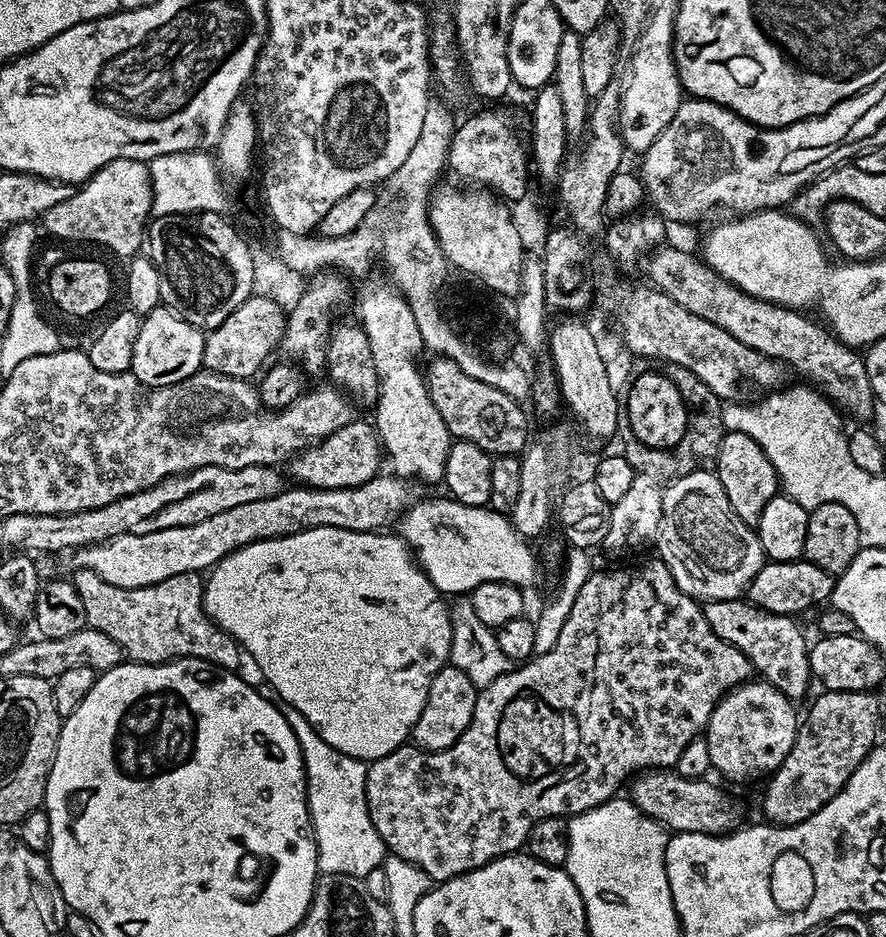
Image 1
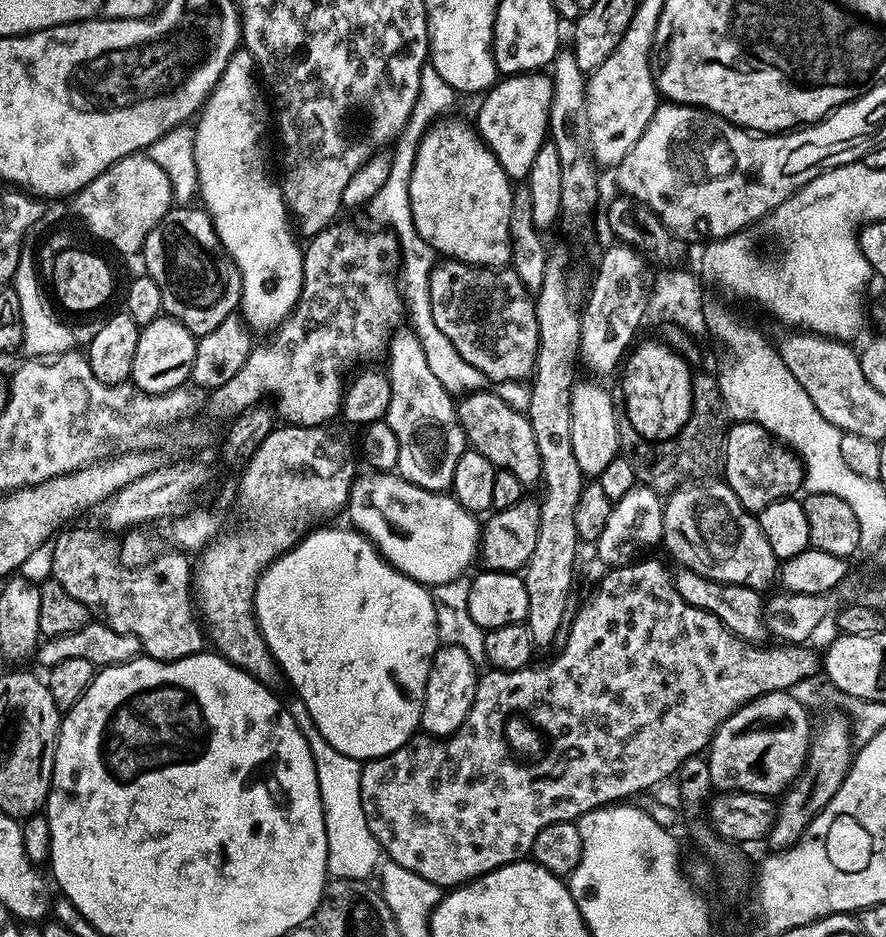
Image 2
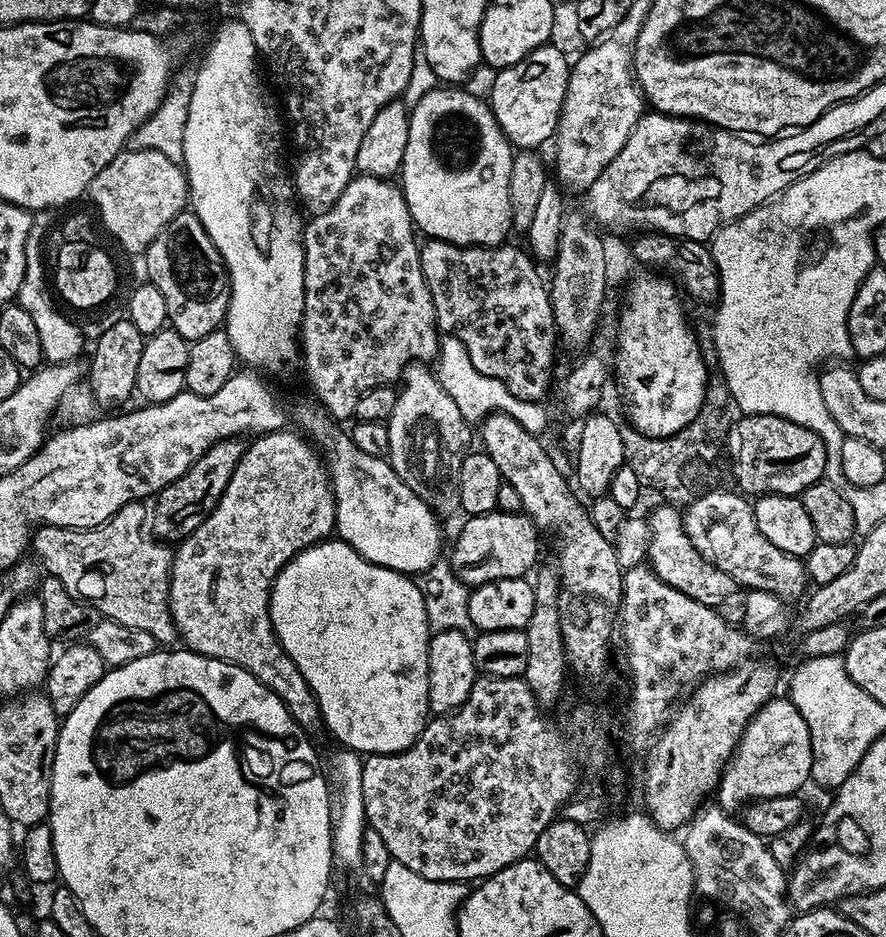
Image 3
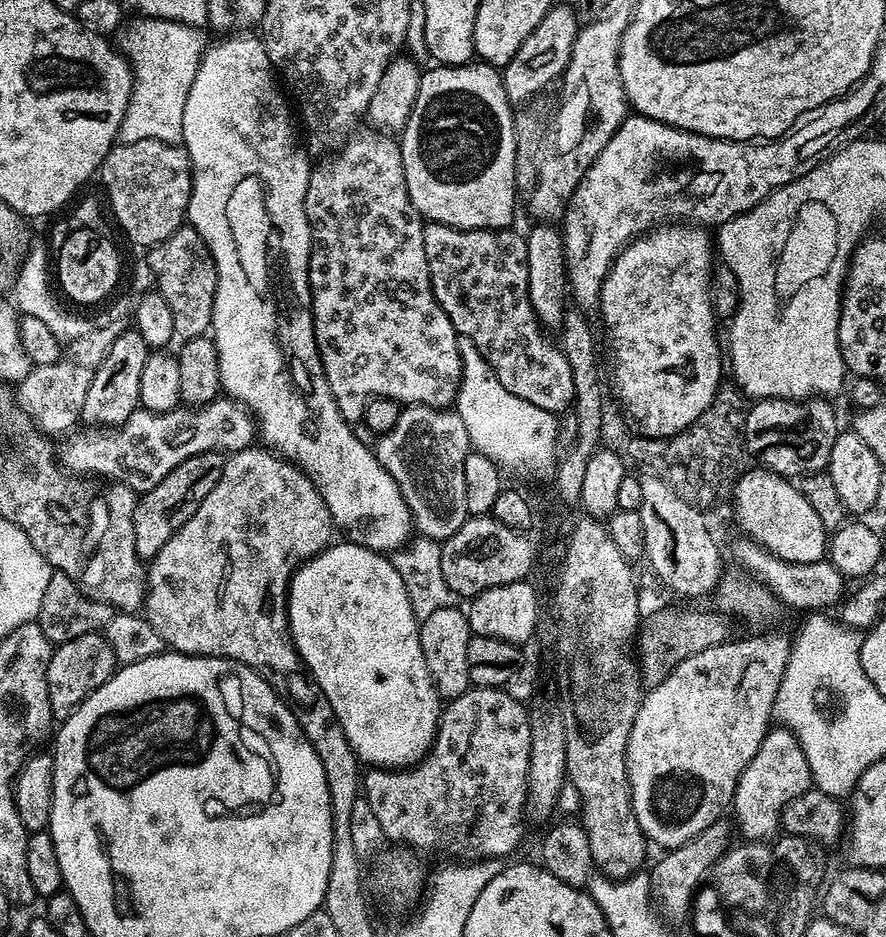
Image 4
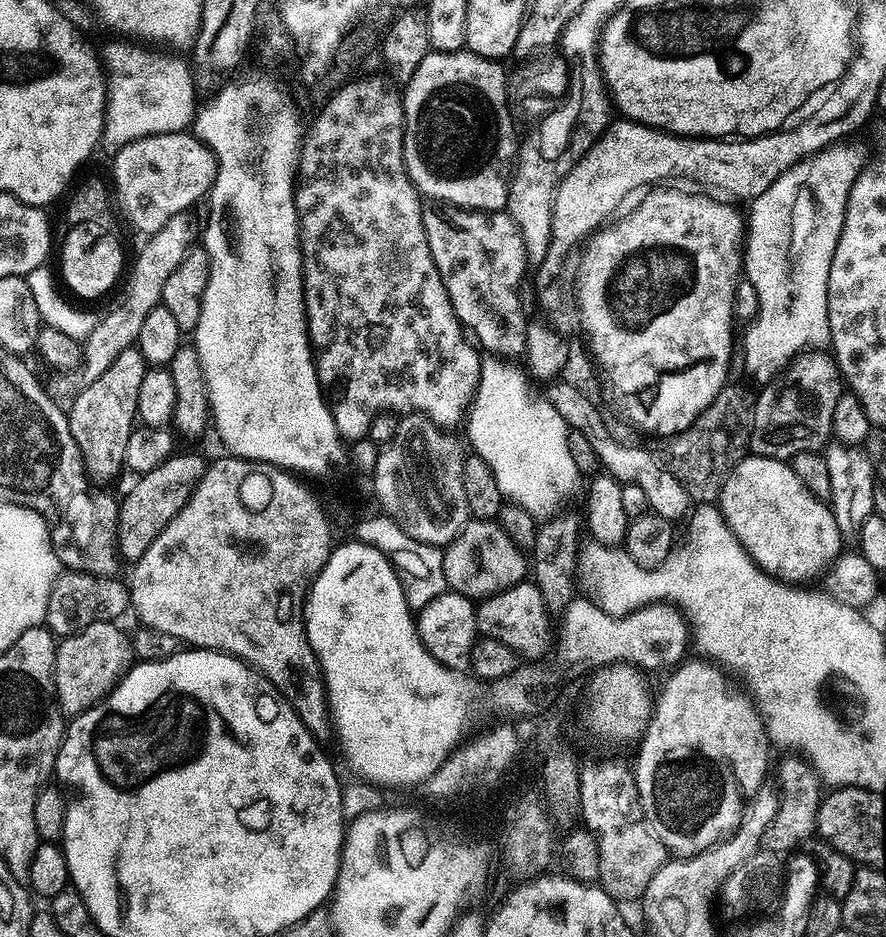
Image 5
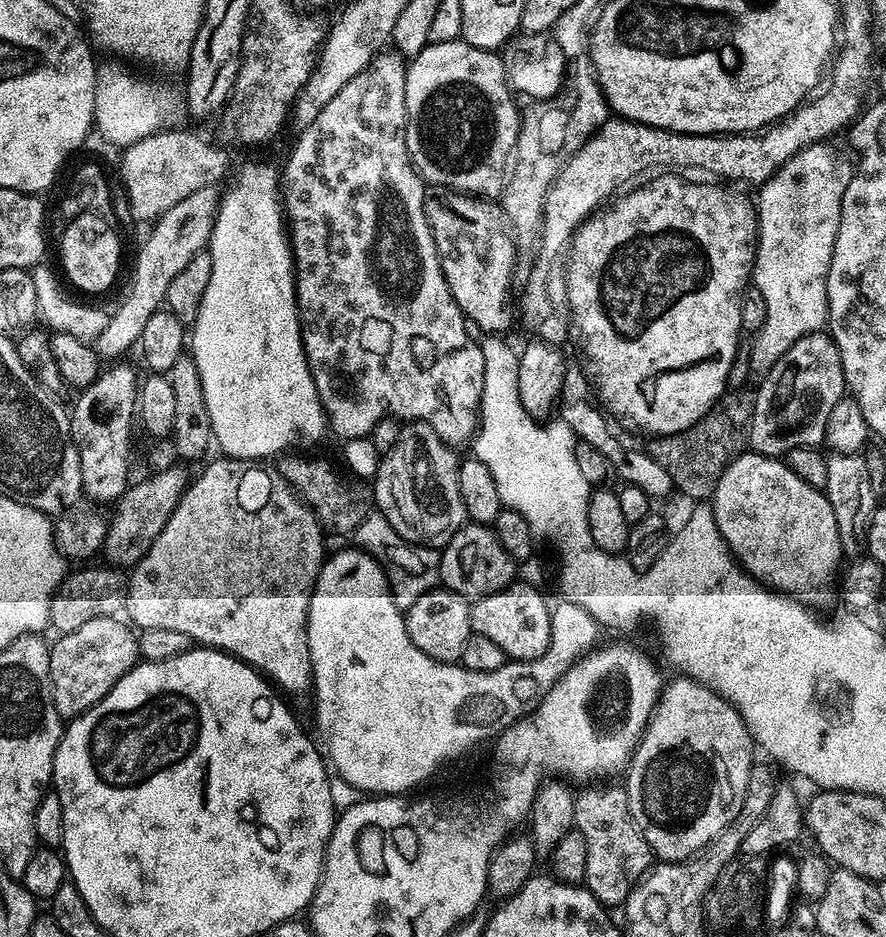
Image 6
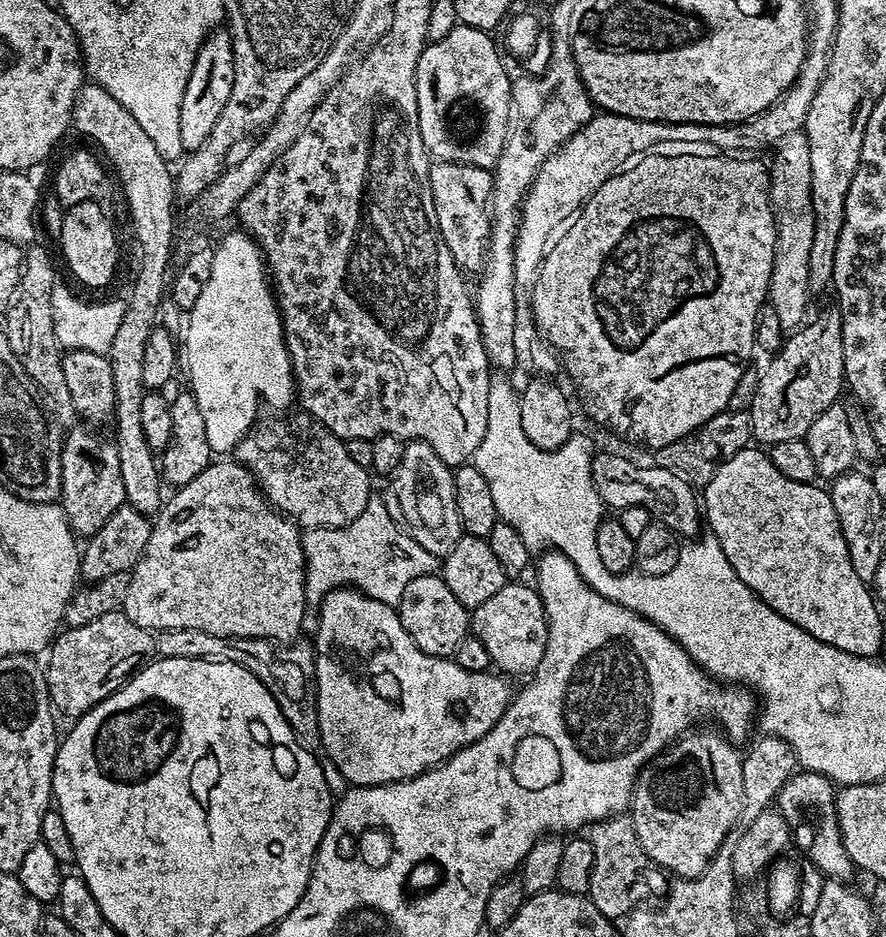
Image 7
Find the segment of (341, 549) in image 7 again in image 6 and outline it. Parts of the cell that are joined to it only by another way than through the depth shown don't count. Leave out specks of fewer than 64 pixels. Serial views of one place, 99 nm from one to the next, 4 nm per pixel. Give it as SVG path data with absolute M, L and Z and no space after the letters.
M378 510L368 513L368 517L356 527L354 533L355 547L375 556L376 561L382 565L390 585L394 602L402 610L414 606L422 594L432 591L440 584L440 552L437 549L419 544L409 544L402 539L390 526L390 522Z

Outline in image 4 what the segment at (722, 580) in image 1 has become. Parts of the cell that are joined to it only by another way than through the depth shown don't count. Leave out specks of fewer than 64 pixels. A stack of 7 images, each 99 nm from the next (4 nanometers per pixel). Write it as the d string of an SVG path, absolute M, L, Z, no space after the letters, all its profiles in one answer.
M740 538L737 542L736 556L744 563L743 571L759 580L779 603L781 600L792 608L801 608L804 614L811 613L813 610L828 610L831 604L839 605L845 595L846 578L827 559L805 564L786 562L770 554L770 550L766 550L761 544L755 544L753 540L747 538Z

